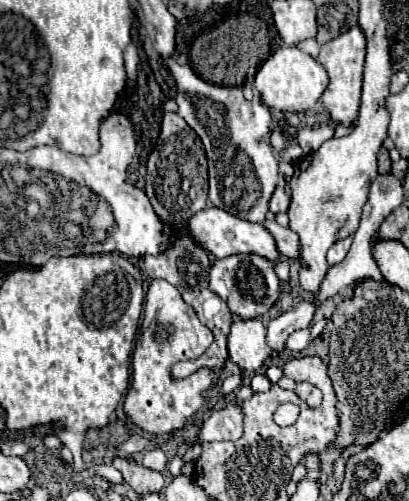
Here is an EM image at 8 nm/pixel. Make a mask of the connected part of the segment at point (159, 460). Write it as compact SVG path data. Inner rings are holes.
M154 448L154 450L146 452L142 464L150 470L164 470L166 468L166 454L160 448Z

